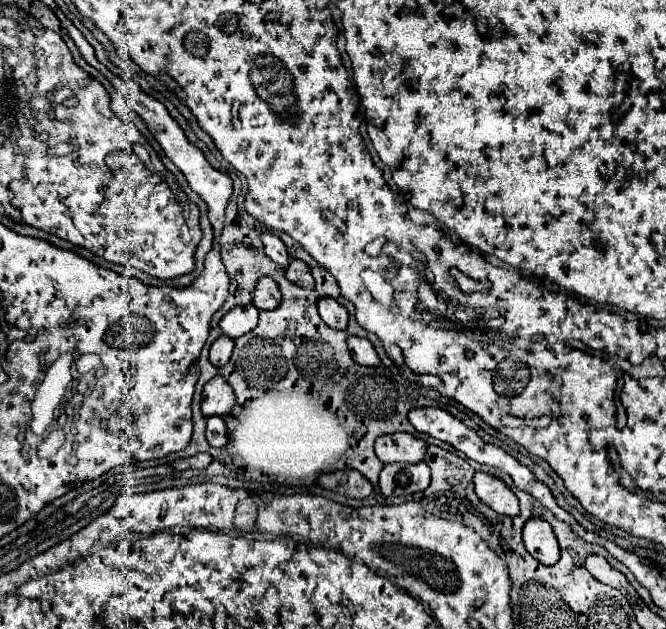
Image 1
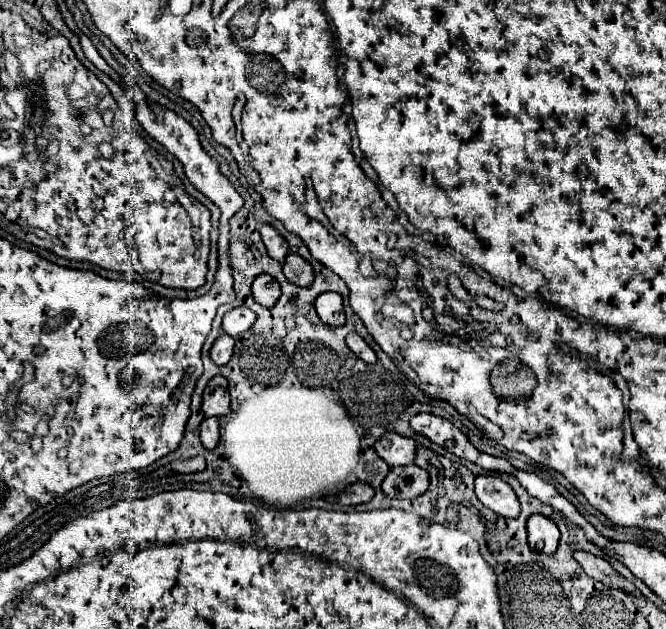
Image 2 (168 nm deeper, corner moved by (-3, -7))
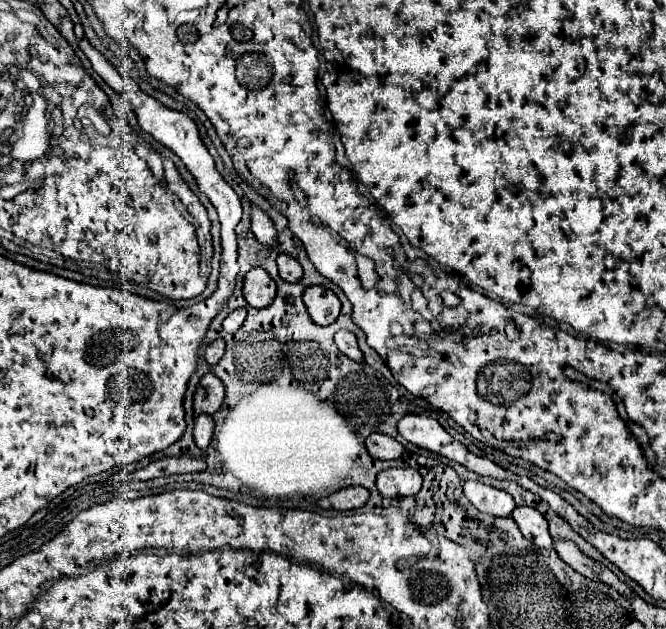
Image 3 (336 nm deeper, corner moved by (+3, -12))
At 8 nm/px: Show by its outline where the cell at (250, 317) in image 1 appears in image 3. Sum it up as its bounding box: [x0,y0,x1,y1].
[222,308,246,332]

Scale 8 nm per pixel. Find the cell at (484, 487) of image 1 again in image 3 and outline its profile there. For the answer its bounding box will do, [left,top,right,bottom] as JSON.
[464,480,516,516]

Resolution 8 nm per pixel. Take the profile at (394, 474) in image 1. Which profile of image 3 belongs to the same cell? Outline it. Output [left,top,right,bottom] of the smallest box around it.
[376,468,422,498]

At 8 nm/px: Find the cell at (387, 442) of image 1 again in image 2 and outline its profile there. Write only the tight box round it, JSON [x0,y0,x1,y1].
[376,433,416,465]

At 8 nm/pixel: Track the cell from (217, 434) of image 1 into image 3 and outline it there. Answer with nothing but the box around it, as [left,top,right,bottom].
[194,416,214,450]

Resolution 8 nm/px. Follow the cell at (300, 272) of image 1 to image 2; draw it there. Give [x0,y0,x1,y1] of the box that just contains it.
[284,253,314,287]

